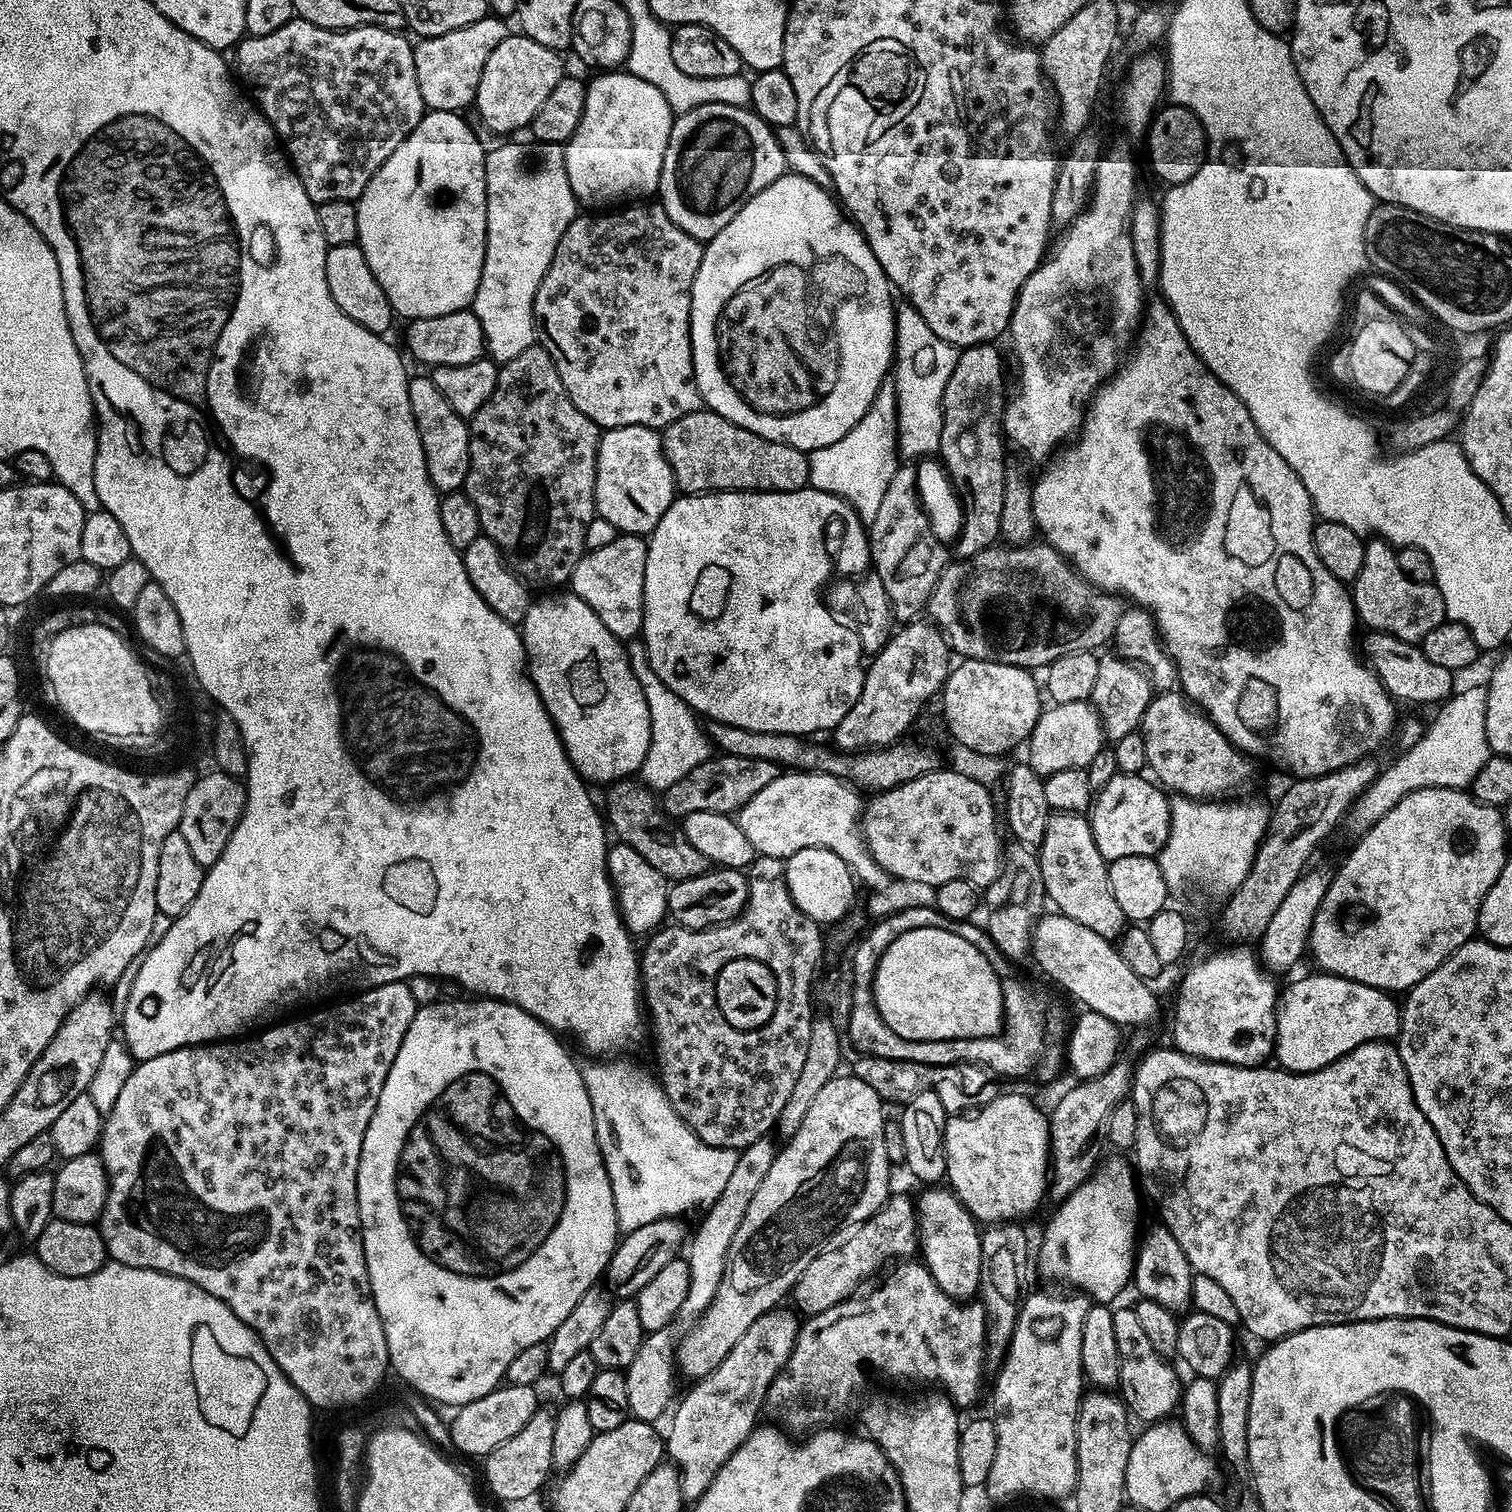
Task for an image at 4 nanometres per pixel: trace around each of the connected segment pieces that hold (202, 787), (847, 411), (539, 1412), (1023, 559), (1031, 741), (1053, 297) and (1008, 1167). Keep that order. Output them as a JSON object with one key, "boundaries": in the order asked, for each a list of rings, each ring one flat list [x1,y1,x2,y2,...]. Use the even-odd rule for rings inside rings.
{"boundaries":[[[211,770,205,776,201,775,186,794,186,806,182,806,182,818,178,831,182,838,186,838,194,859,206,870,212,867,214,862,226,850,226,842,230,842,230,834,234,834,234,826,244,813,244,798,246,788,235,776,227,776,225,772]],[[795,174,780,176,770,186,766,186,766,190,754,194,754,198,750,198,750,202,746,202,746,206,742,206,742,210,738,210,738,214,734,214,734,218,730,218,722,230,718,230,715,238,704,244,702,262,692,287,690,310,692,361,701,401,707,411,717,412,742,430,750,430,767,440,789,444,806,453,838,442,870,410,879,387,893,367,896,314,892,296,893,289,882,266,878,266,878,258,874,258,866,238,846,215,835,195,829,189,810,182,810,178]],[[537,1407,536,1413,530,1418,530,1422,526,1422,526,1426,522,1426,522,1430,518,1430,518,1434,514,1434,514,1438,510,1438,506,1442,502,1442,502,1446,494,1449,490,1455,483,1457,484,1464,484,1480,488,1483,488,1488,500,1500,528,1500,544,1483,548,1480,548,1475,554,1472,552,1466,551,1452,554,1450,554,1426,556,1425,556,1412,553,1409]],[[1033,542,993,546,967,558,953,559,938,578,928,599,926,612,957,657,997,660,1019,668,1044,670,1050,662,1054,662,1054,658,1062,658,1062,654,1100,650,1104,643,1112,640,1124,609,1121,597,1102,592,1089,584,1058,550,1043,542],[1000,612,1004,615,1004,629,1001,632]],[[1083,700,1082,702,1052,704,1041,711,1038,722,1034,726,1034,730,1028,736,1026,741,1026,749,1028,748,1026,762,1039,776,1045,777,1050,774,1058,774,1058,770,1085,767,1094,759,1094,754,1098,754,1098,750,1105,747,1105,744,1106,737,1104,727,1100,725,1098,714,1089,701]],[[1110,148,1101,155,1098,162,1096,182,1092,185,1092,194,1088,207,1084,209,1082,215,1072,221,1066,232,1068,237,1065,240,1058,241,1056,249,1053,252,1051,249,1050,254,1045,255,1039,266,1032,271,1030,278,1026,278,1026,282,1020,287,1020,293,1016,295,1012,321,1008,323,1006,336,1007,339,1012,339,1012,352,1016,355,1016,368,1020,371,1020,393,1013,400,1011,397,1004,405,1004,426,1002,431,1011,447,1013,444,1018,451,1025,452,1032,460,1047,461,1079,429,1084,418,1086,405,1091,401,1098,385,1105,379,1106,374,1111,373,1121,363,1122,357,1129,351,1130,345,1133,343,1134,337,1137,335,1146,315,1146,299,1144,300,1146,285,1140,279,1140,271,1136,265,1136,255,1134,254,1134,242,1130,235,1132,210,1136,207,1138,199,1138,193,1136,193,1136,160,1124,148]],[[1005,1091,999,1096,995,1096,988,1104,983,1104,981,1108,973,1108,959,1114,952,1114,944,1121,944,1157,946,1158,946,1184,957,1199,960,1200,966,1211,972,1215,973,1219,981,1225,1002,1224,1004,1221,1019,1221,1019,1216,1028,1216,1040,1204,1040,1199,1045,1198,1049,1189,1049,1141,1048,1141,1048,1121,1045,1109,1042,1110,1028,1096,1023,1096,1020,1092]]]}

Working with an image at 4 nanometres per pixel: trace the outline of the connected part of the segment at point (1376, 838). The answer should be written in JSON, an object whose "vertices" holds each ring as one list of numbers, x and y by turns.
{"vertices":[[1423,788,1414,790,1390,810,1367,832,1359,837,1360,840,1352,848,1352,853,1344,860,1344,865,1335,869,1330,890,1326,890,1326,898,1316,911,1316,917,1312,923,1312,929,1308,935,1307,951,1310,956,1316,959,1316,964,1321,973,1330,976,1341,976,1354,982,1362,982,1366,986,1381,988,1384,992,1393,994,1407,993,1408,989,1413,988,1426,974,1438,970,1454,950,1458,950,1468,940,1477,935,1478,925,1480,923,1480,907,1494,882,1498,882,1498,874,1502,874,1505,862,1510,858,1508,852,1508,840,1510,833,1504,825,1503,811,1489,804,1483,804,1472,795,1471,791,1461,790,1458,788]]}

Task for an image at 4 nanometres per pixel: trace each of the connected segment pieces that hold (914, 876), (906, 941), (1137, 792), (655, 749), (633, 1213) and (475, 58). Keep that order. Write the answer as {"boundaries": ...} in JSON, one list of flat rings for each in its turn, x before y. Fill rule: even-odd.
{"boundaries":[[[937,770,935,772,927,772,918,778,908,780,904,784,899,784,897,788,886,788,883,792,875,793,871,797,872,801,865,803,862,808,862,835,864,844,868,847,868,852,874,858,874,862,878,862,878,866,882,866,882,870,888,873,889,877,900,880,909,880,912,884,929,884,935,886,942,882,954,882,961,880,962,882,970,882,978,890,985,890,990,886,1001,872,1002,863,1002,843,1000,844,1000,828,998,823,998,804,992,801,992,796,988,793,988,788,984,784,979,784,972,776,967,776,964,772,944,772,945,770]],[[919,928,918,930,906,930,906,934,894,938,894,942,890,942,890,946,882,954,882,958,876,967,876,973,873,975,872,1001,876,1004,882,1022,891,1032,898,1034,898,1038,903,1040,917,1040,918,1042,926,1042,927,1040,973,1040,974,1038,998,1036,1004,1027,1004,999,1002,998,997,969,990,966,988,959,976,946,966,942,966,938,958,938,958,934,950,930]],[[1119,771,1106,786,1099,788,1092,801,1090,823,1094,846,1098,846,1098,854,1109,862,1135,856,1159,857,1170,834,1171,813,1169,797,1159,783,1144,774]],[[629,643,626,651,630,666,638,678,638,686,642,686,642,694,646,694,646,706,650,706,650,750,638,776,647,787,663,790,674,786,678,778,686,778,686,774,690,774,694,766,713,755,714,748,707,731,699,724,701,721,697,713,686,702,682,702,682,698,678,698,678,694,674,694,674,690,670,690,670,686,666,686,666,682,658,678,658,674,654,674,643,643]],[[608,1060,605,1064,584,1064,582,1071,584,1073,584,1085,590,1094,590,1106,594,1110,594,1126,596,1127,596,1137,598,1138,598,1146,600,1153,604,1159,606,1166,606,1174,610,1178,610,1186,614,1194,614,1210,616,1211,616,1226,621,1233,633,1232,638,1230,638,1226,647,1226,650,1222,658,1222,662,1218,680,1218,691,1208,696,1208,699,1204,703,1206,712,1205,722,1190,725,1189,726,1182,733,1173,734,1162,736,1161,738,1152,735,1148,715,1148,706,1142,702,1142,698,1138,698,1134,694,1134,694,1130,690,1130,690,1126,686,1126,686,1122,682,1122,682,1118,678,1118,678,1114,674,1110,674,1106,670,1106,670,1102,666,1098,666,1094,660,1087,655,1075,647,1076,640,1068,635,1068,632,1064,627,1064,624,1060]],[[486,15,478,22,470,22,470,26,462,26,462,30,450,30,450,34,438,34,437,36,425,36,415,41,412,53,414,54,414,74,418,74,418,90,422,90,422,102,425,109,433,112,459,112,464,108,473,107,478,82,482,78,482,69,486,67,486,58,494,51,508,35,507,28,501,17]]]}

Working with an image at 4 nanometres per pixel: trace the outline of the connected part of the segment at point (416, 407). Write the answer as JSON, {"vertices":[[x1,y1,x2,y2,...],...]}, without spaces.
{"vertices":[[413,375,408,381,410,410,422,438,422,450,426,458,426,470,437,493,459,492,468,473,468,425,469,421,456,413,454,406,442,398,442,390,434,386,431,375]]}

